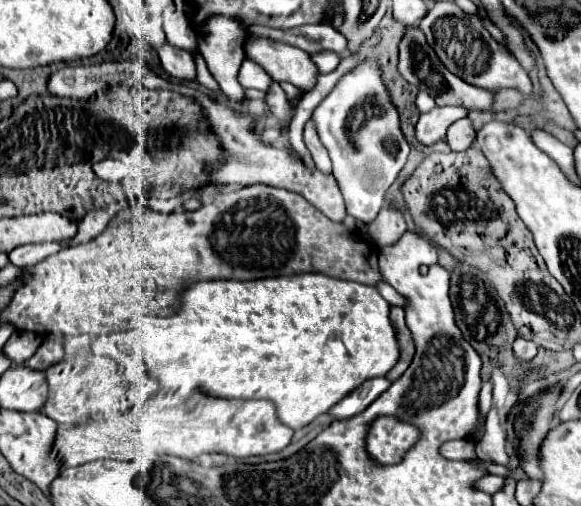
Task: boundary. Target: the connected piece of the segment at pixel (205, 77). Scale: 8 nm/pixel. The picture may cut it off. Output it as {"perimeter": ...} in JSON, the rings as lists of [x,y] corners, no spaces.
{"perimeter":[[[196,53],[194,59],[196,59],[196,65],[198,65],[198,83],[200,83],[202,87],[206,87],[210,93],[218,95],[218,83],[216,83],[216,79],[212,77],[212,73],[208,71],[208,67],[206,67],[206,63],[204,63],[204,59],[202,59],[202,55]]]}

